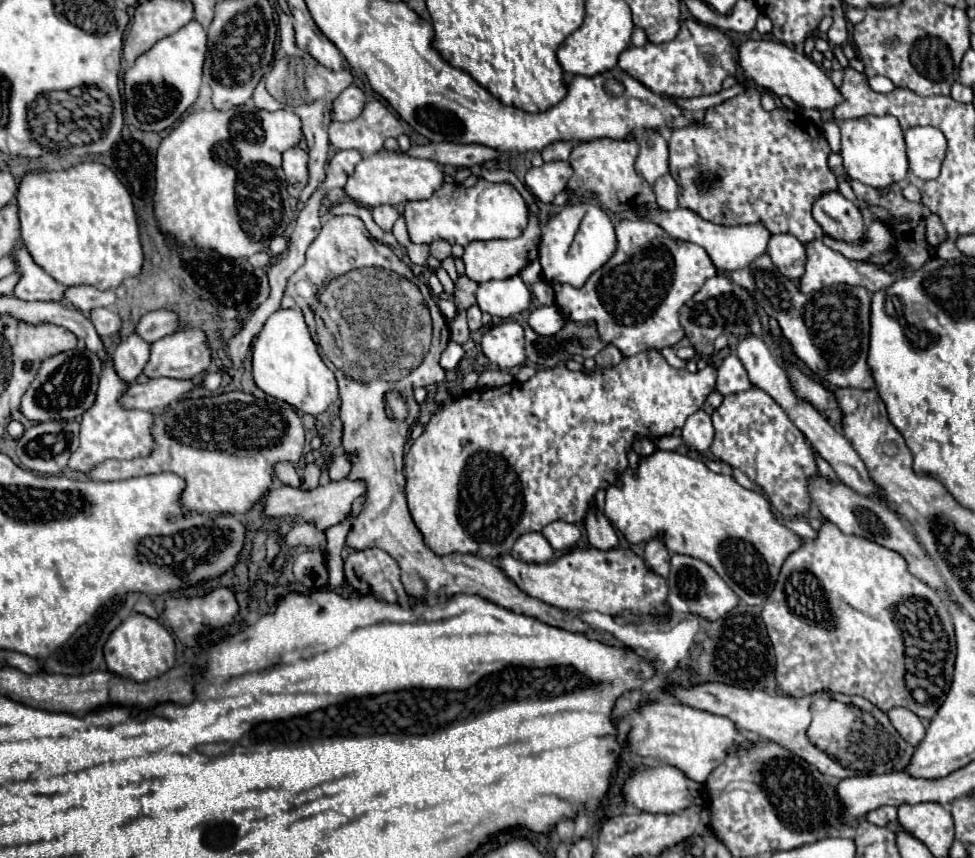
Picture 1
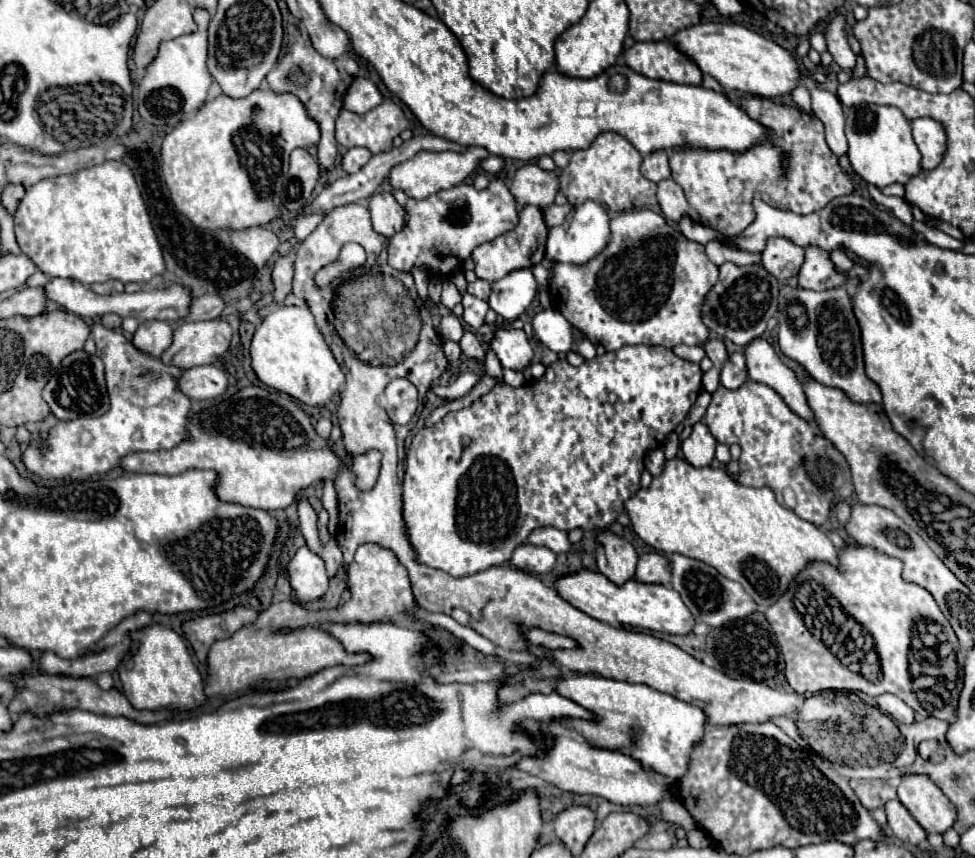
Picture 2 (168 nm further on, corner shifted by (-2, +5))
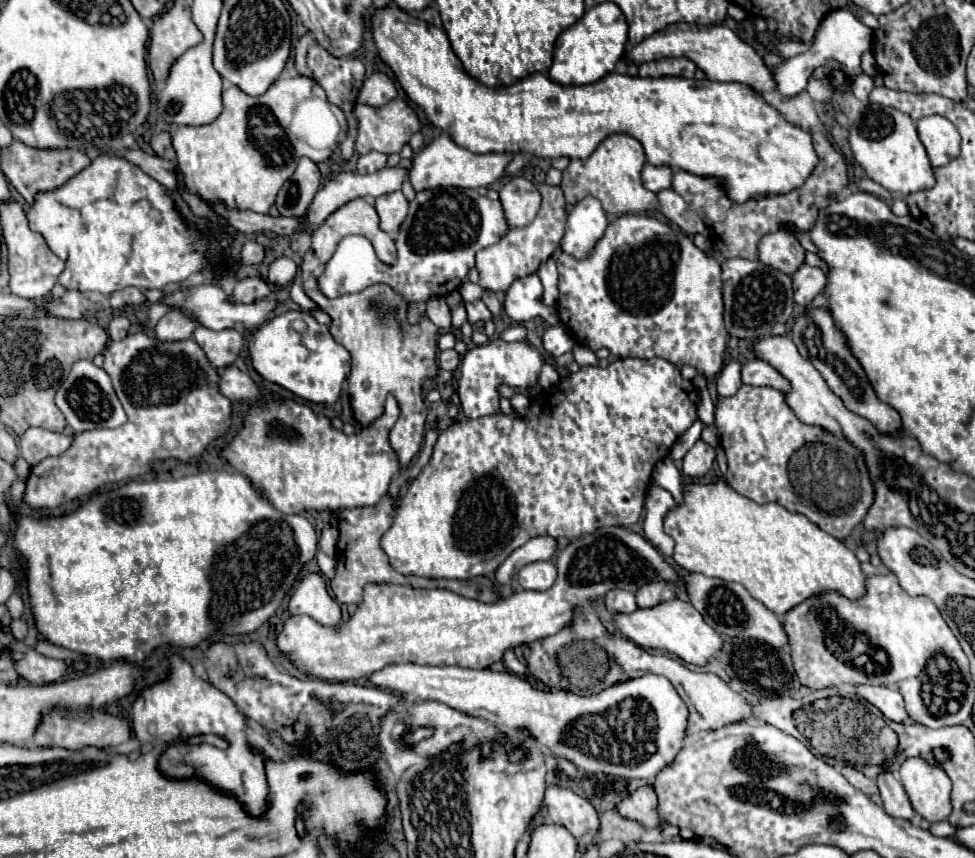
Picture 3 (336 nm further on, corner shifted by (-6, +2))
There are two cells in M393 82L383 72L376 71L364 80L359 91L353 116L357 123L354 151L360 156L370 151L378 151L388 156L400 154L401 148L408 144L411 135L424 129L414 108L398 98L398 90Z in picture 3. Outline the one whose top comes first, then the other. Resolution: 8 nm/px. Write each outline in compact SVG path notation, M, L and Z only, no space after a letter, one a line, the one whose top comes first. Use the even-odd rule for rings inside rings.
M374 72L364 80L356 104L363 104L373 108L383 107L389 101L398 98L398 90L393 82L383 72Z
M401 98L393 99L381 108L355 104L353 116L357 123L357 135L354 151L360 156L370 151L378 151L388 156L394 153L400 154L401 148L403 148L405 144L408 144L411 135L424 129L417 118L417 114L414 108Z

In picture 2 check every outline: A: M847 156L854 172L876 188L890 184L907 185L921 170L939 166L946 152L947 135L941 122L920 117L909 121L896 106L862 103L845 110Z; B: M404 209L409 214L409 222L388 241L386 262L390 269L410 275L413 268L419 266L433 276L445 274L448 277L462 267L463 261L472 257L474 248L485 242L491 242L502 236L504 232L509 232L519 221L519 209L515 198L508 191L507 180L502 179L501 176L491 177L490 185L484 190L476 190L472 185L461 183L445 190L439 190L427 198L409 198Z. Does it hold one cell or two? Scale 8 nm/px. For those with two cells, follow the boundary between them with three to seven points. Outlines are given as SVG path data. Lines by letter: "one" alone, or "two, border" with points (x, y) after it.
A: two, border (911, 121), (911, 135), (920, 152), (920, 165), (922, 168)
B: one

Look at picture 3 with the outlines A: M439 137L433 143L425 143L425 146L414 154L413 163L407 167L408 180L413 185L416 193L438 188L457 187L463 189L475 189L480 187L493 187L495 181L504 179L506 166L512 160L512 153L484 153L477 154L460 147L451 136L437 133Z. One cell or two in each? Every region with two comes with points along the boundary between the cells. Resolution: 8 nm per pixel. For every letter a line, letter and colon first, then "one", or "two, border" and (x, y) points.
A: one

